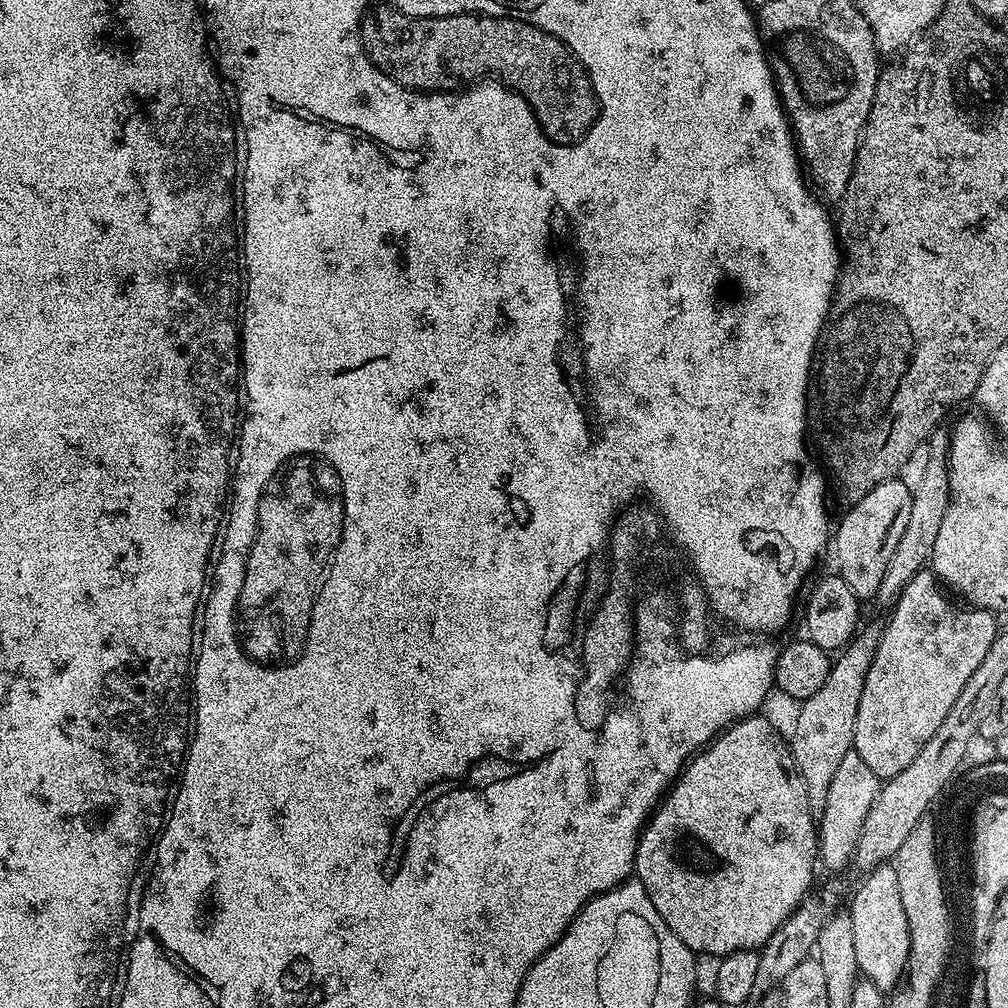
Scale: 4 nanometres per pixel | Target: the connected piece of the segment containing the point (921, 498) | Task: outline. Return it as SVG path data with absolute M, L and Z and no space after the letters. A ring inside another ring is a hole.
M936 434L931 437L930 462L928 473L919 490L913 491L912 509L910 510L910 522L906 522L906 534L894 546L894 554L890 554L890 562L886 564L886 574L882 576L882 582L878 586L874 597L875 603L895 605L900 598L904 587L931 561L934 542L938 539L938 529L942 527L942 514L946 514L948 505L948 442L947 435Z

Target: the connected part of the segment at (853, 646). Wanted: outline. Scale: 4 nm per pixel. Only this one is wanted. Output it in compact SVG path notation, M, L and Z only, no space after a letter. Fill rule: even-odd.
M868 628L863 632L864 629L835 657L826 682L822 682L822 690L797 707L800 709L796 712L790 747L796 769L806 786L808 805L813 810L822 810L826 806L830 782L834 782L834 774L838 772L838 766L842 766L842 758L853 751L858 702L862 698L864 679L874 662L876 647L880 645L881 629Z

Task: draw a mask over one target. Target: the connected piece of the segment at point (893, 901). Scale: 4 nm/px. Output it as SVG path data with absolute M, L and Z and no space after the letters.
M879 866L863 877L864 885L852 900L850 915L854 926L854 958L858 958L861 977L882 990L892 990L905 979L910 954L910 930L906 926L906 910L902 910L902 894L898 894L895 867Z

